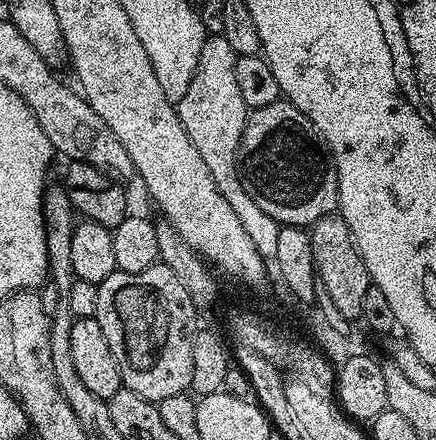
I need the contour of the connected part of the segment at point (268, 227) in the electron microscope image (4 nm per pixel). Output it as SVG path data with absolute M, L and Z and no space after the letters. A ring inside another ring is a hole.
M220 33L208 35L202 42L201 53L193 80L186 89L185 96L176 103L176 110L186 134L194 147L201 153L201 158L209 167L210 175L225 200L237 213L237 218L248 232L257 252L265 260L273 260L277 252L277 238L280 223L273 220L268 213L261 212L242 184L242 177L238 171L238 150L240 138L244 132L244 125L249 117L249 107L245 105L238 91L236 60L238 55L233 52L229 42Z

